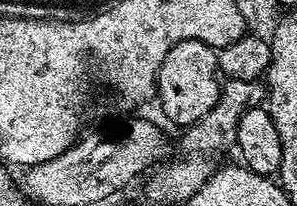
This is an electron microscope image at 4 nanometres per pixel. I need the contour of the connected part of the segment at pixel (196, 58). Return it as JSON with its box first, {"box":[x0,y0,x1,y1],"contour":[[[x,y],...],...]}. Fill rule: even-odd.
{"box":[154,40,222,126],"contour":[[[197,40],[178,42],[166,54],[154,77],[154,96],[157,101],[160,99],[160,108],[170,123],[190,126],[218,102],[222,80],[216,67],[216,54],[217,49]]]}

